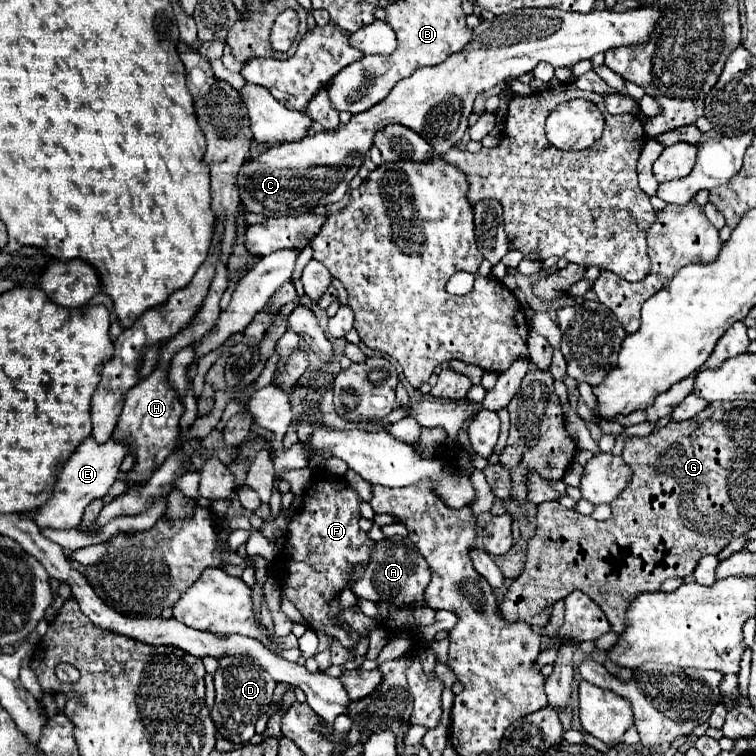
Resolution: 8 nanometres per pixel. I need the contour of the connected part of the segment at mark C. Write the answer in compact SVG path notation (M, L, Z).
M639 7L625 13L595 9L589 15L573 15L557 9L521 9L491 21L485 19L473 29L469 47L449 55L439 65L423 67L411 77L401 79L381 103L365 113L353 115L341 129L313 133L293 143L275 143L259 157L247 159L237 173L243 207L249 213L265 217L297 217L319 205L341 201L349 181L363 165L363 155L373 145L373 133L389 123L401 123L417 131L437 155L445 155L463 137L479 91L489 91L499 83L507 83L511 77L521 77L541 61L553 67L569 67L619 45L645 43L659 17L657 7Z

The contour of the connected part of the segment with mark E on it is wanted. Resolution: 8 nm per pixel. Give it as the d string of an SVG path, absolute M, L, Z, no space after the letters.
M89 435L87 439L83 439L83 443L77 447L77 451L69 457L69 461L65 463L59 479L57 479L57 487L53 491L53 497L39 509L35 523L39 527L55 527L55 529L73 529L77 527L77 523L81 523L83 519L83 509L97 497L103 497L109 487L117 481L117 475L121 471L121 463L127 455L129 447L125 441L117 441L117 439L109 439L103 445L99 445L93 435Z

